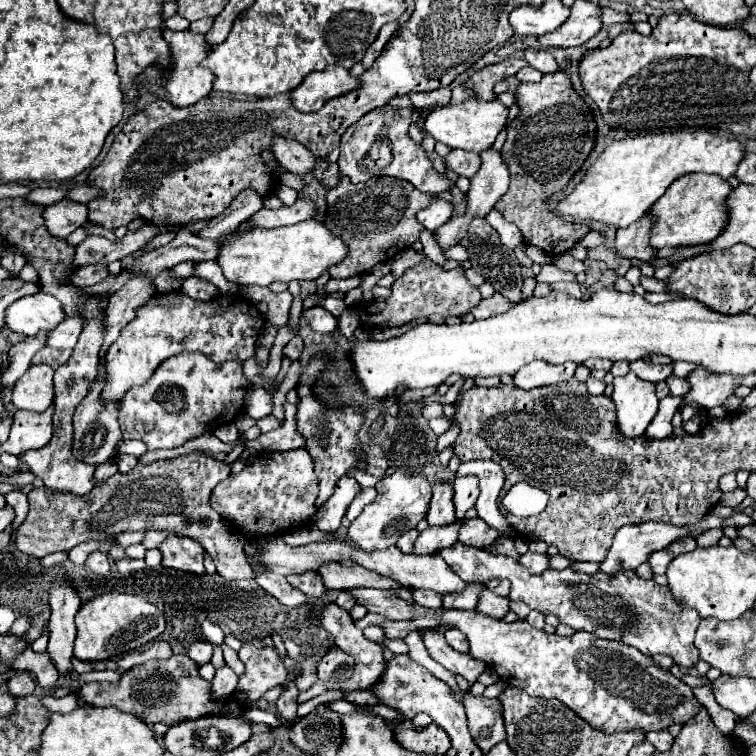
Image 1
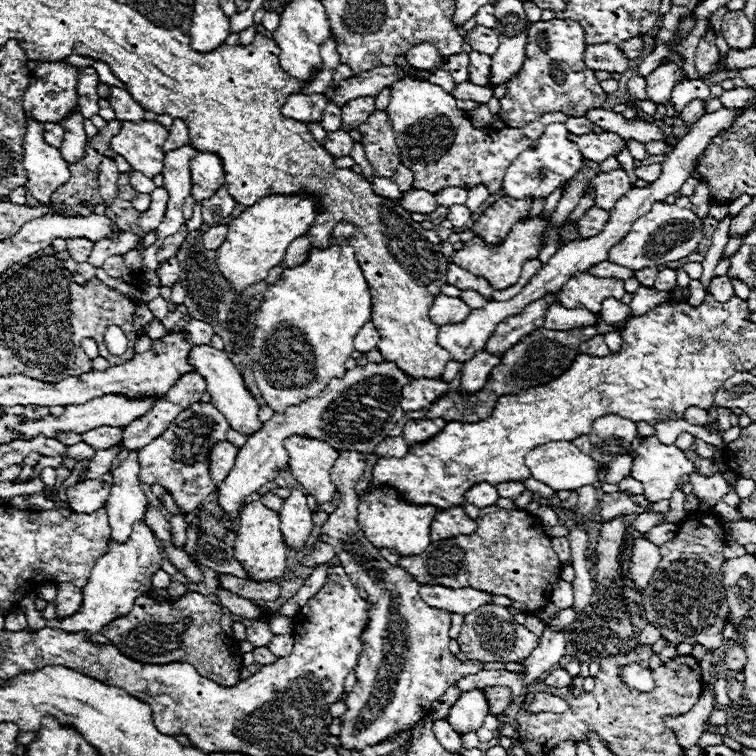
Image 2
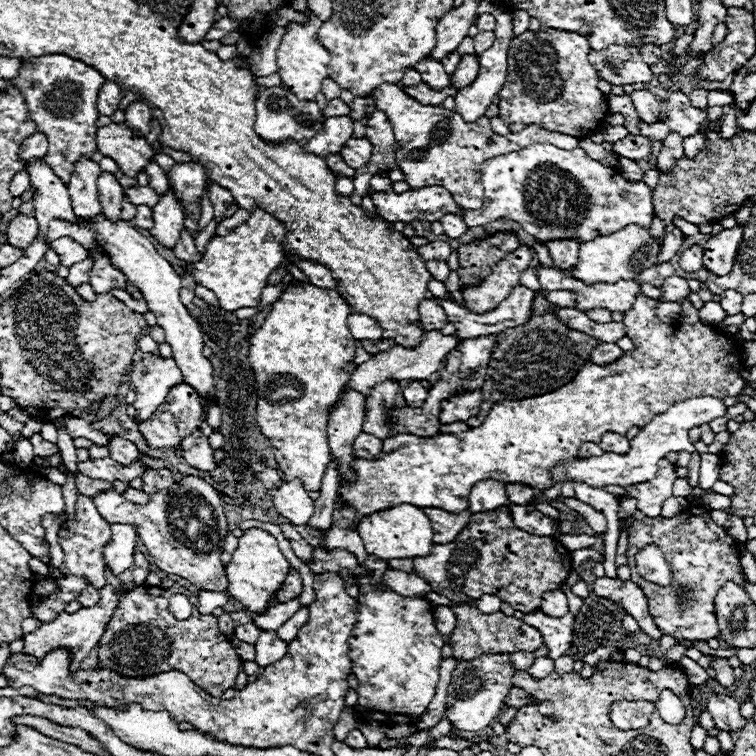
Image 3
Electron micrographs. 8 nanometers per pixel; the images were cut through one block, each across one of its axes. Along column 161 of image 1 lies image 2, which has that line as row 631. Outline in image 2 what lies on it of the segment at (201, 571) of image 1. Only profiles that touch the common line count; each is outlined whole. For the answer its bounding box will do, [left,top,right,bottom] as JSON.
[504,628,566,686]

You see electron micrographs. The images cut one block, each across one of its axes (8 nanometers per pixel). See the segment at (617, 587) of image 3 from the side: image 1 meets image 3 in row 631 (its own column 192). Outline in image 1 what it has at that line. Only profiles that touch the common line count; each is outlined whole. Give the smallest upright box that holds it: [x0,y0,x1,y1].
[188,640,212,664]

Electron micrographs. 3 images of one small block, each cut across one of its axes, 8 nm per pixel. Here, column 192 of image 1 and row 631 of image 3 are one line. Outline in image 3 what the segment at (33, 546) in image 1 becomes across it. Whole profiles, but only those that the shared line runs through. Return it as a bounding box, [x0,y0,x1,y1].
[450,604,544,660]

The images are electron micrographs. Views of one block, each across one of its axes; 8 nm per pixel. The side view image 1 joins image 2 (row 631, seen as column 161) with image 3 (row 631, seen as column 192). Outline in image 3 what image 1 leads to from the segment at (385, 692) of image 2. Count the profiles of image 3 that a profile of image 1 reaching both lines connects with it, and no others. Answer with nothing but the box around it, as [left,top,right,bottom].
[322,504,444,720]

